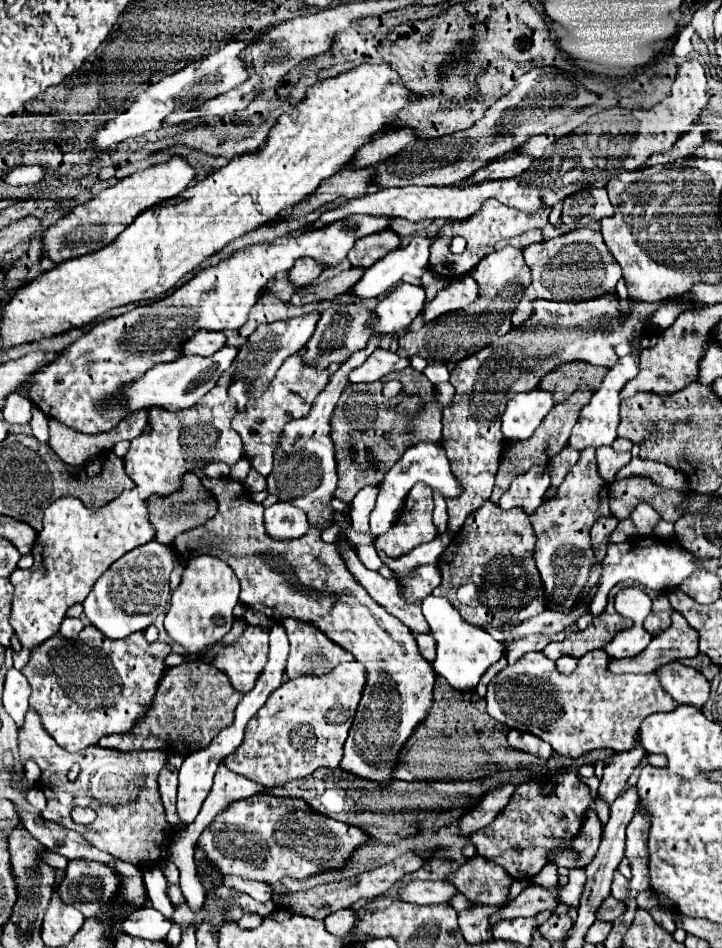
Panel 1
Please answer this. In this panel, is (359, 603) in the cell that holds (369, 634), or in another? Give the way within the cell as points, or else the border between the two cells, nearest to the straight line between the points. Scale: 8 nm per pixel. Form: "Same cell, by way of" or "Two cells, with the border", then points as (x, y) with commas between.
Same cell, by way of (364, 618)

